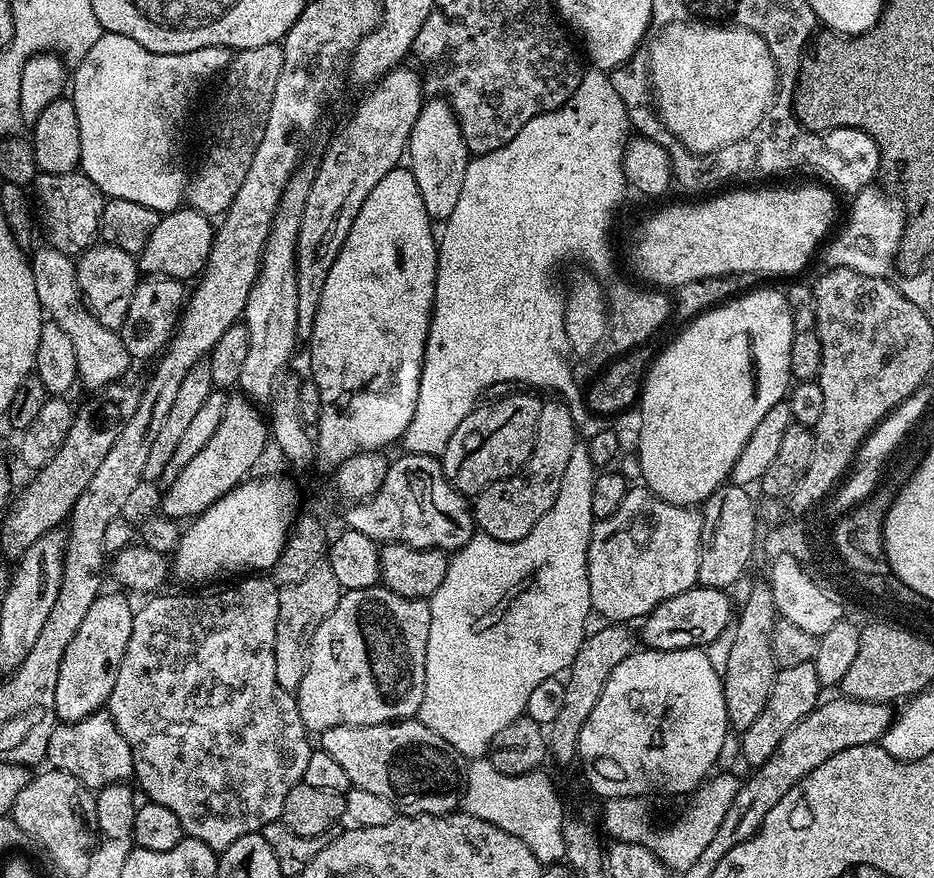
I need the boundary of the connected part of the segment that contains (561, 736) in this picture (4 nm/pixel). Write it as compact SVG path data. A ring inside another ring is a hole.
M608 622L596 633L585 635L582 646L574 658L571 668L566 673L564 683L565 697L559 700L557 717L547 725L546 739L548 741L548 756L556 759L560 764L568 764L577 759L578 738L586 718L590 718L590 710L594 710L594 702L602 694L602 686L606 686L606 678L620 665L623 660L630 658L632 652L637 651L638 636L632 632L627 623ZM593 635L593 636L592 636Z

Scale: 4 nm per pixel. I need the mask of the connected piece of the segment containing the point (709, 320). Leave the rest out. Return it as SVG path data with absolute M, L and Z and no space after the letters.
M757 287L755 290L745 292L743 296L738 296L727 304L720 305L719 308L712 308L708 312L703 312L695 320L685 323L684 328L664 349L660 352L660 357L651 361L648 375L644 378L638 409L640 408L640 472L644 475L643 483L649 492L653 492L658 498L662 498L671 504L682 504L685 506L700 506L704 501L714 494L714 490L721 488L732 475L734 462L738 462L738 454L750 442L750 434L770 414L770 406L781 403L790 391L793 383L792 371L790 370L790 342L794 338L794 322L792 321L792 311L788 305L787 295L783 291L775 292L772 288Z

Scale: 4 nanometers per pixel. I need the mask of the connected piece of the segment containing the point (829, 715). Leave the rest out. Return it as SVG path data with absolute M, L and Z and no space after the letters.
M845 696L817 705L810 714L798 722L792 731L804 732L804 740L812 740L812 767L817 769L834 754L850 746L877 743L883 739L894 719L893 709L889 704L862 702Z

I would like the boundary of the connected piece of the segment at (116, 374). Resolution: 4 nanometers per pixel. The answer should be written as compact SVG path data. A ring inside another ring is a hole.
M41 246L36 253L31 253L30 263L34 290L38 294L40 307L50 317L51 323L62 326L74 346L78 358L78 380L88 388L99 389L105 384L119 381L120 376L130 365L128 351L120 340L119 331L102 326L94 319L84 302L84 295L76 281L76 260L71 255L62 253L49 246Z

